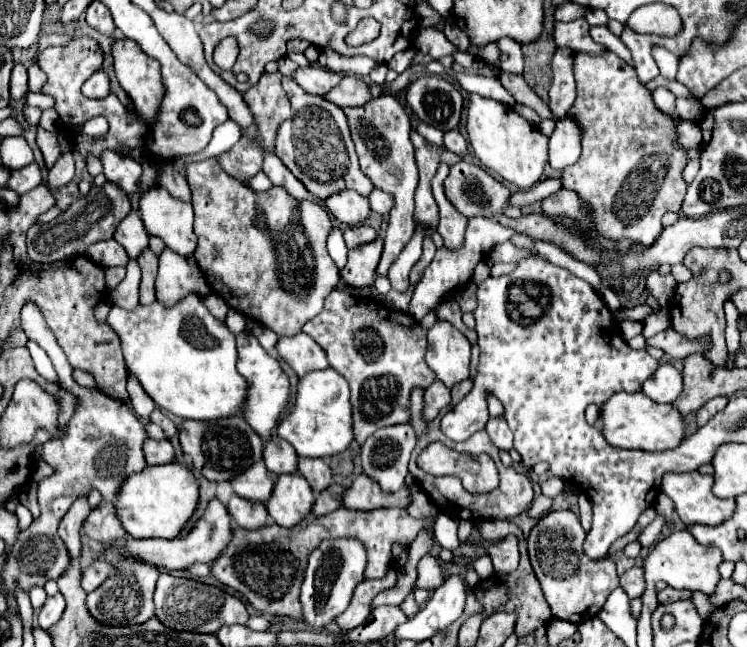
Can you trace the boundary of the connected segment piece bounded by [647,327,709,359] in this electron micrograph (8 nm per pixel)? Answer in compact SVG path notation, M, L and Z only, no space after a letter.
M667 329L663 333L653 335L651 339L647 339L647 345L651 347L659 347L665 353L669 353L673 359L683 359L691 353L703 353L709 347L709 339L685 339L683 335L679 335L675 329Z

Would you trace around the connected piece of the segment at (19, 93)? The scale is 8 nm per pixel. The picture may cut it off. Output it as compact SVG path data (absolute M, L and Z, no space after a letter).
M17 63L11 73L11 99L21 99L27 95L27 69L23 63Z

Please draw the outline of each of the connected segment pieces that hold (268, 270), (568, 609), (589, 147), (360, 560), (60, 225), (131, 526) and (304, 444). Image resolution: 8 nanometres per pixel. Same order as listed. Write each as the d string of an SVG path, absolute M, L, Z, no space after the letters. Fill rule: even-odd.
M205 159L199 163L187 163L185 165L185 179L191 187L191 203L195 209L195 235L197 235L197 249L195 259L199 269L203 271L207 283L211 283L211 289L227 301L229 307L235 311L259 321L261 325L269 327L277 335L297 335L305 321L313 319L321 309L325 297L337 289L341 275L335 261L329 257L325 239L331 229L331 217L329 213L311 199L297 201L295 197L287 195L283 187L271 187L265 193L257 193L251 187L235 181L231 175L227 175L217 159ZM279 247L299 247L283 251L291 253L291 273L281 277L281 265L279 265Z
M551 511L531 529L529 557L533 571L541 583L543 595L553 611L555 619L563 619L569 623L583 623L601 611L607 595L619 587L617 567L611 559L587 559L583 551L585 531L579 523L579 517L573 511Z
M603 51L603 55L587 55L575 53L575 83L577 83L577 99L571 107L571 115L575 115L585 129L583 135L583 153L577 163L563 169L561 179L563 187L571 189L579 195L585 205L585 211L595 225L595 229L609 239L615 241L637 241L645 247L651 247L659 237L661 217L667 211L681 211L681 203L687 191L685 181L681 179L681 171L687 165L685 149L675 145L675 125L673 119L661 111L657 111L651 93L645 85L639 83L631 65L613 55L611 51Z
M323 539L323 543L309 557L309 565L305 569L305 581L301 587L305 623L323 627L347 609L355 585L363 581L363 571L367 565L365 553L367 549L363 547L363 543L359 543L359 539Z
M107 181L101 187L93 187L87 195L73 201L67 211L63 211L51 223L35 225L27 231L27 257L33 263L57 263L59 259L71 259L75 255L85 255L87 247L111 239L119 221L131 211L129 195L117 187L117 183Z
M165 463L151 467L147 465L141 473L129 475L115 495L115 513L127 535L145 539L145 537L163 537L173 539L181 533L183 525L189 521L197 507L199 483L195 475L181 463Z
M333 367L303 375L297 385L293 409L277 425L277 435L289 441L299 457L331 457L345 451L353 441L347 381Z

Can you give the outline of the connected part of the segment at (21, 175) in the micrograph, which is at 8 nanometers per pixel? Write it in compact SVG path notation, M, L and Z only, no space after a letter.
M33 161L27 167L19 169L19 171L11 171L11 181L9 181L9 189L17 191L19 195L31 191L35 185L41 185L43 177L41 177L41 167Z

